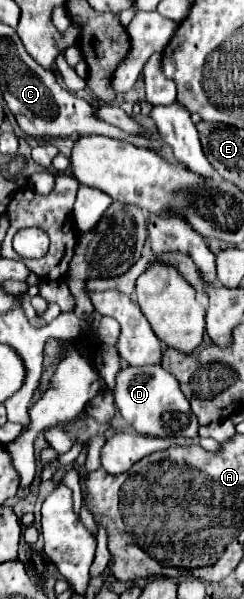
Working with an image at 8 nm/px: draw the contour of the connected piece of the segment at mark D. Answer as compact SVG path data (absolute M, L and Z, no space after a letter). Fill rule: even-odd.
M160 365L126 367L116 375L114 401L128 425L142 435L154 437L198 437L198 419L190 409L186 395L180 391L178 381Z

